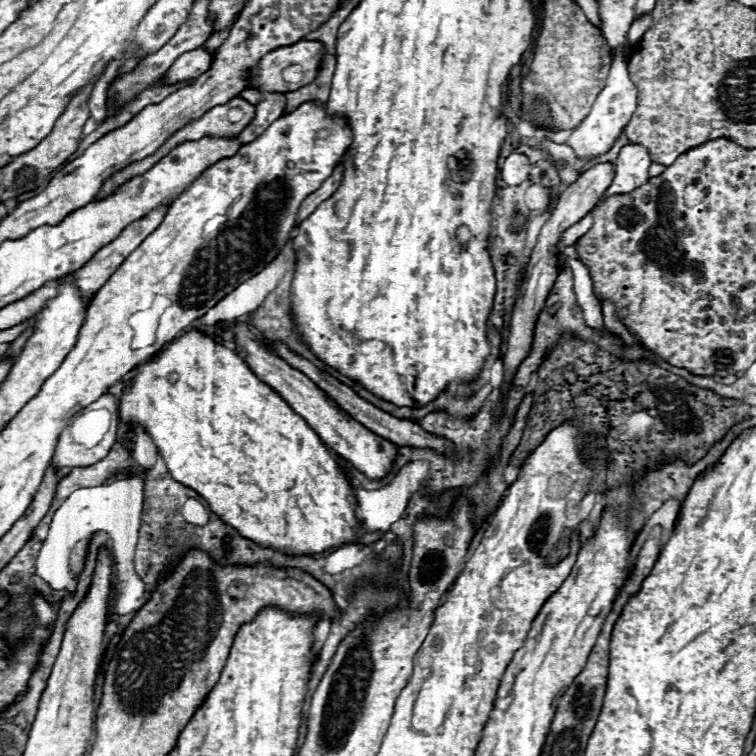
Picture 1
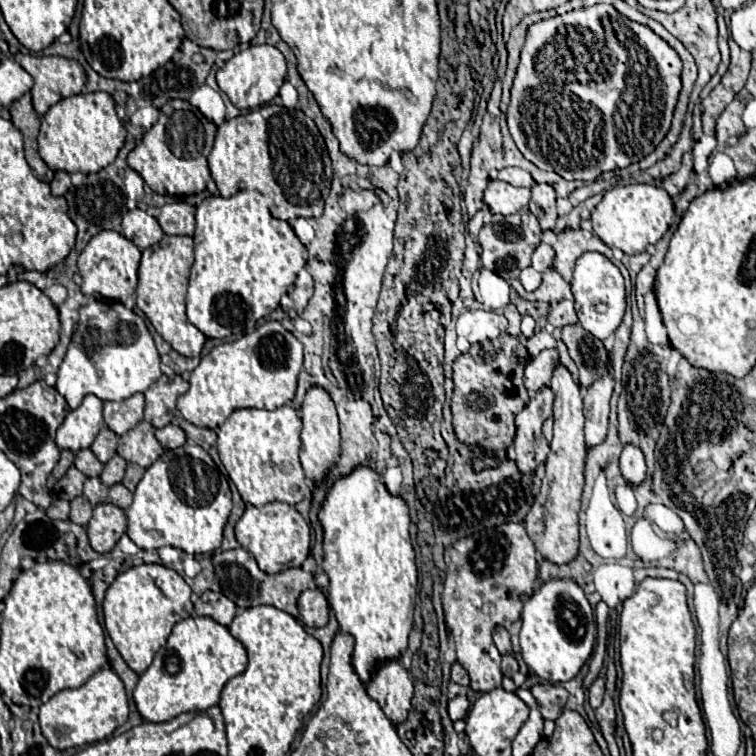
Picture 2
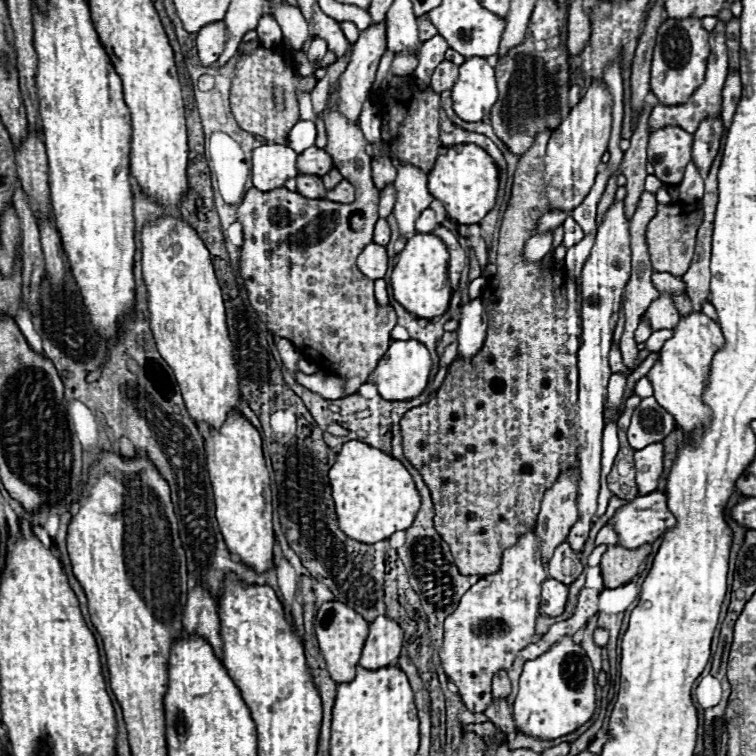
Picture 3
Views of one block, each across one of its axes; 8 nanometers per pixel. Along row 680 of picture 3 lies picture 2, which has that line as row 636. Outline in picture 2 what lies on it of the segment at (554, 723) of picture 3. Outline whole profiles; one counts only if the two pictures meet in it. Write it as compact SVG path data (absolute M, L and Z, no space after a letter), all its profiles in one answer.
M550 578L532 594L520 594L522 658L530 670L548 682L566 682L574 678L590 658L596 642L596 620L584 590L572 578Z

